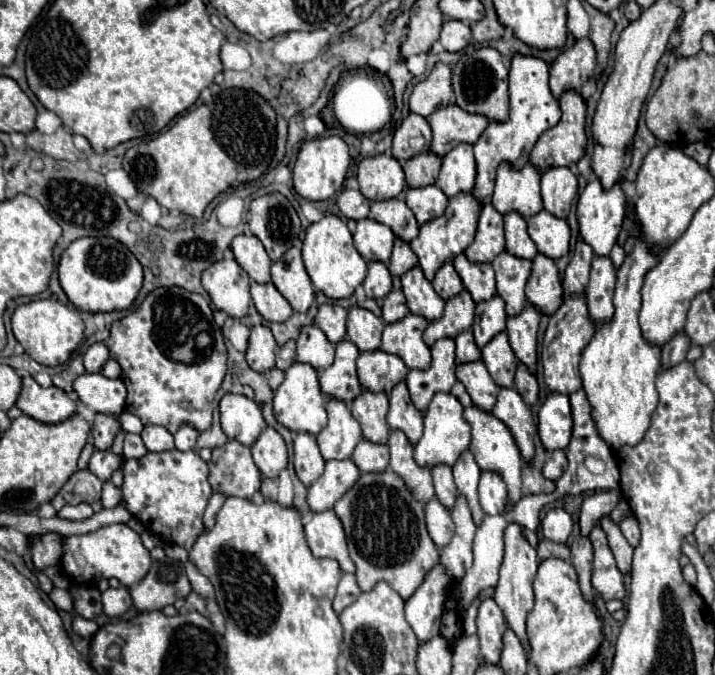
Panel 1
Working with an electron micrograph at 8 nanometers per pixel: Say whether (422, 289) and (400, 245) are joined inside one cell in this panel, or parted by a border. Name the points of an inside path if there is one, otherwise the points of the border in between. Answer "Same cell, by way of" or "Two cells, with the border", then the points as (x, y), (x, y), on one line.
Two cells, with the border (401, 288), (400, 277), (407, 270), (410, 270), (411, 268), (414, 268), (416, 265), (418, 265)

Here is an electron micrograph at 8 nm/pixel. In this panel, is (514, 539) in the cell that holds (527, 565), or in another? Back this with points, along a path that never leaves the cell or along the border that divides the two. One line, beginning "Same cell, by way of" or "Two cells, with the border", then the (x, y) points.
Same cell, by way of (521, 553)

